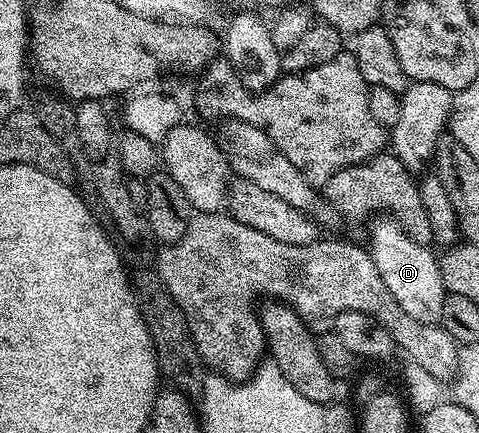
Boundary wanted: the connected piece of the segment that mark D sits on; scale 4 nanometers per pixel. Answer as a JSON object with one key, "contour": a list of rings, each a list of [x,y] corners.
{"contour":[[[386,213],[372,218],[370,227],[371,259],[377,265],[377,273],[381,273],[381,281],[385,281],[385,289],[393,293],[397,305],[401,305],[401,309],[405,309],[409,317],[422,323],[438,324],[445,290],[436,252],[433,253],[431,247],[422,247],[417,241],[413,241],[413,237],[409,237],[401,229],[399,222]]]}

